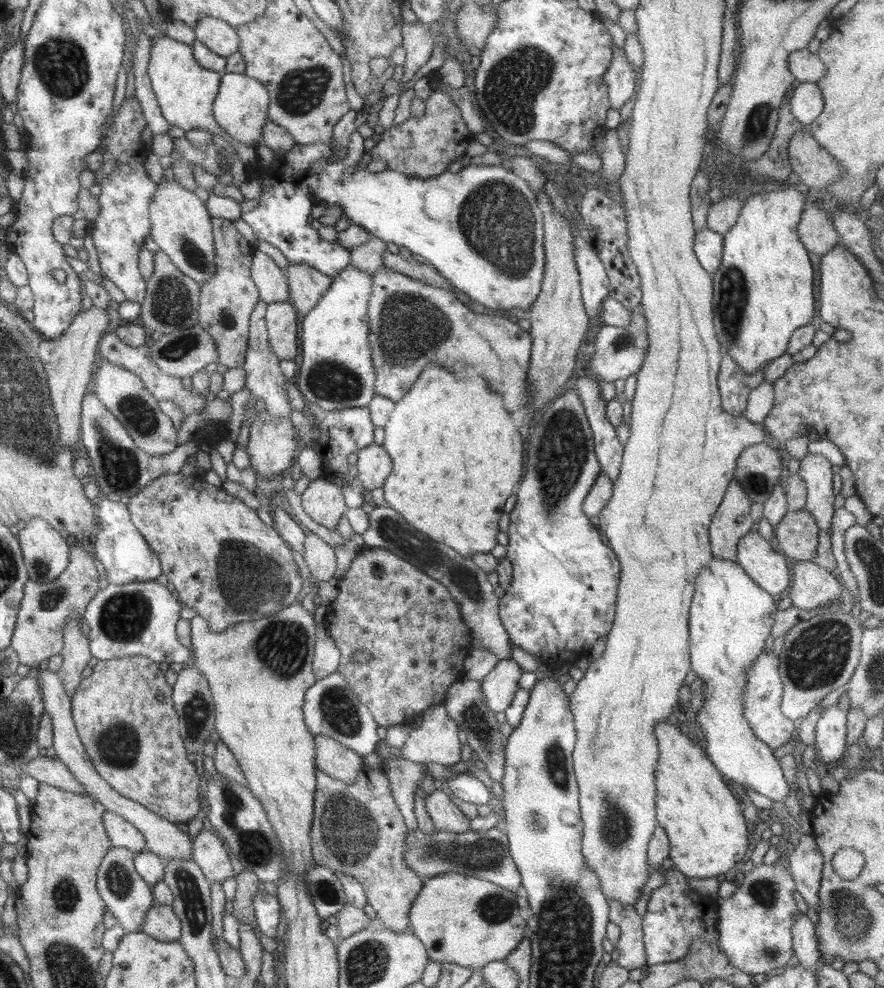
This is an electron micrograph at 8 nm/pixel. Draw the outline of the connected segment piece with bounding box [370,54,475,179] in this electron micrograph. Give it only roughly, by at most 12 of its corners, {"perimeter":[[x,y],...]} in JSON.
{"perimeter":[[456,56],[432,71],[422,118],[386,129],[370,151],[387,170],[438,177],[475,134],[445,91],[464,86]]}

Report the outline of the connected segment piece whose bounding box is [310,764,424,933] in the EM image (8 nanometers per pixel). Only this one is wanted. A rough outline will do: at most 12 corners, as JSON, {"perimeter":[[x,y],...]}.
{"perimeter":[[315,770],[316,865],[353,876],[377,925],[410,929],[423,879],[388,777]]}

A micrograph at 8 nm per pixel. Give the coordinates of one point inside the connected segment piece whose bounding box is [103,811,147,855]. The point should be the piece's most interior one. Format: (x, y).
(121, 833)

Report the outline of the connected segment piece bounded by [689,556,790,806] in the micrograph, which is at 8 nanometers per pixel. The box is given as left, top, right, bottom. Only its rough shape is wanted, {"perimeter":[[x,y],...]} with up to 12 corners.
{"perimeter":[[733,560],[695,578],[693,715],[725,779],[777,806],[790,794],[752,734],[742,689],[778,598]]}

